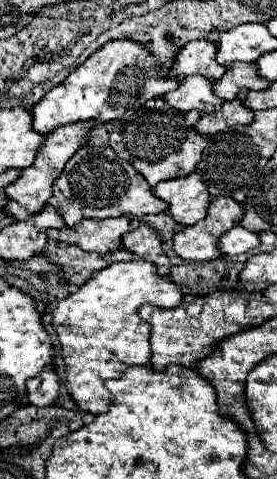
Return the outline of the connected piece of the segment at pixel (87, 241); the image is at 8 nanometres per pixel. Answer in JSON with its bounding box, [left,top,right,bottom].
[49,215,131,255]

